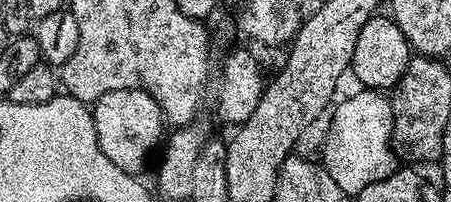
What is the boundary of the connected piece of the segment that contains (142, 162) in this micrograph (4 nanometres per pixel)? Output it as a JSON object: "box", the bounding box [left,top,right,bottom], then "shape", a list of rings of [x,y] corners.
{"box":[93,89,161,176],"shape":[[[117,89],[113,93],[105,93],[105,97],[101,97],[94,103],[93,114],[95,116],[97,137],[99,138],[101,149],[105,153],[105,157],[109,157],[109,161],[113,161],[115,165],[121,169],[125,169],[133,176],[138,176],[140,173],[143,173],[139,171],[146,169],[147,158],[150,157],[151,150],[155,146],[157,146],[156,148],[160,146],[159,119],[161,123],[161,112],[159,110],[159,102],[147,91]]]}

